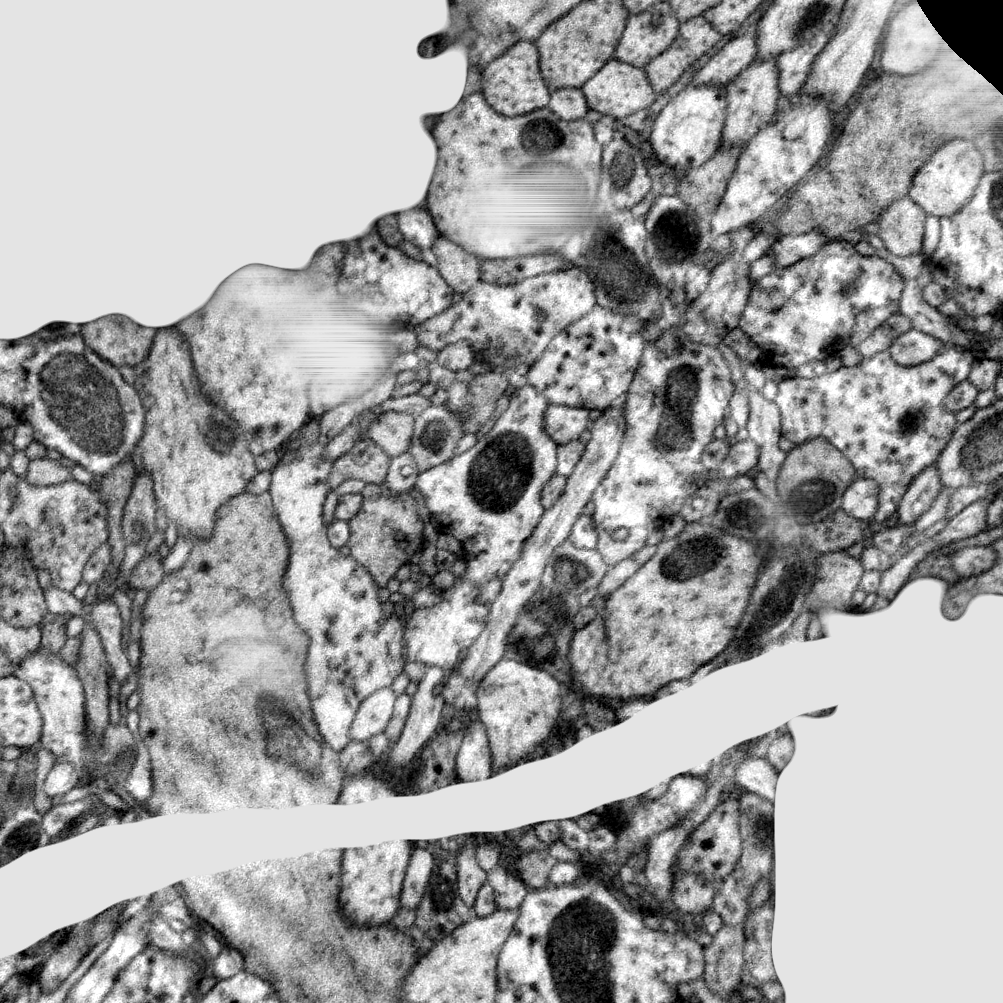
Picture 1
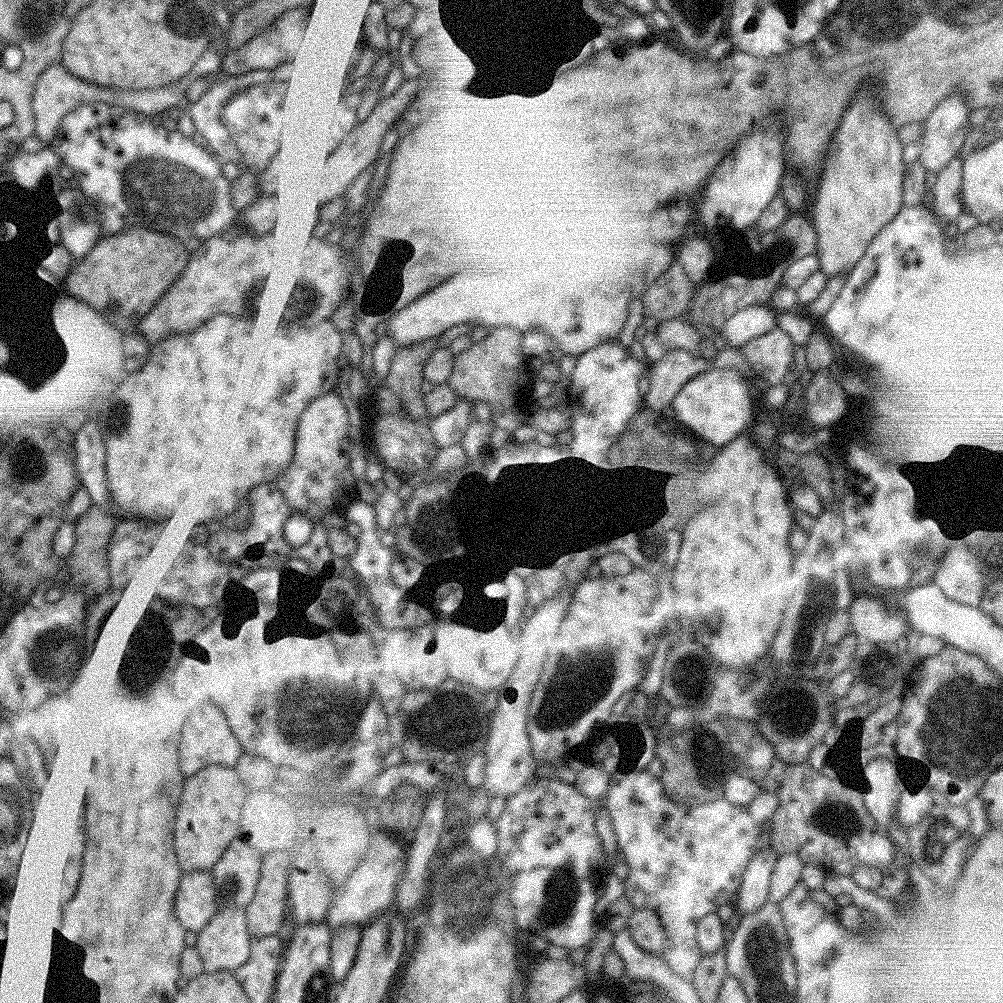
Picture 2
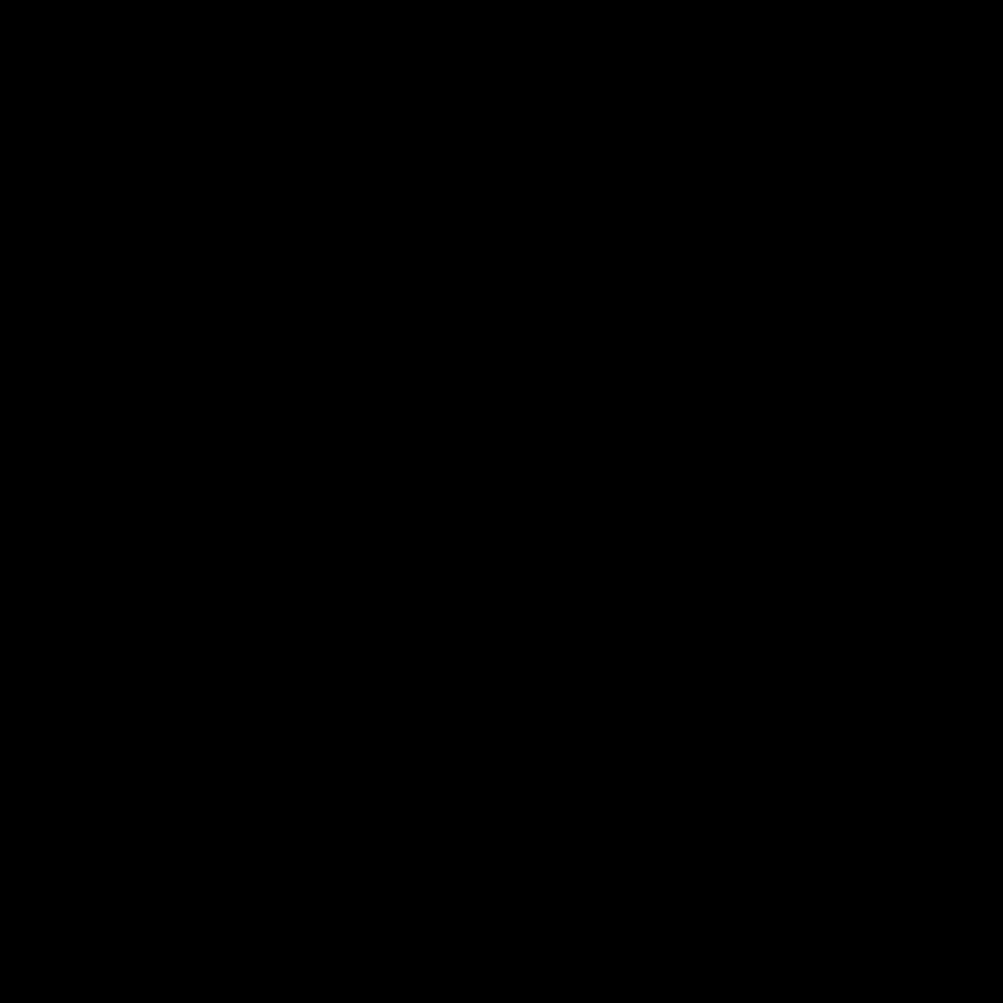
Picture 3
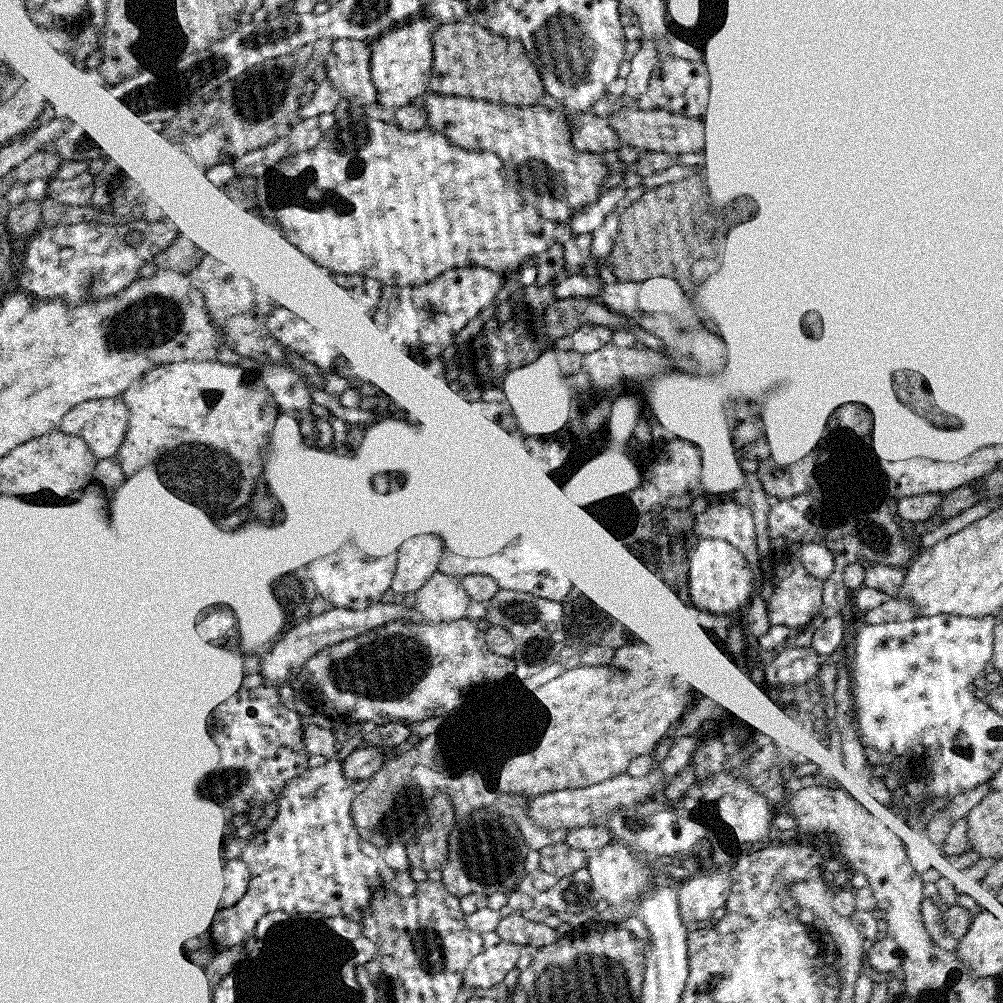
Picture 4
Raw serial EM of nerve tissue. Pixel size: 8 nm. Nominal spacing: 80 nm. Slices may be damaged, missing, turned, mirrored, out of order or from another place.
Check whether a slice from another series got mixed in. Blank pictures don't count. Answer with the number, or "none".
none

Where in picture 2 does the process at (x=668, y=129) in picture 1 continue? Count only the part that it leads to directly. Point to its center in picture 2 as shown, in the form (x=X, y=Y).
(x=342, y=843)

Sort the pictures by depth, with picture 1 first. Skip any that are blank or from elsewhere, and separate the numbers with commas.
1, 2, 4

